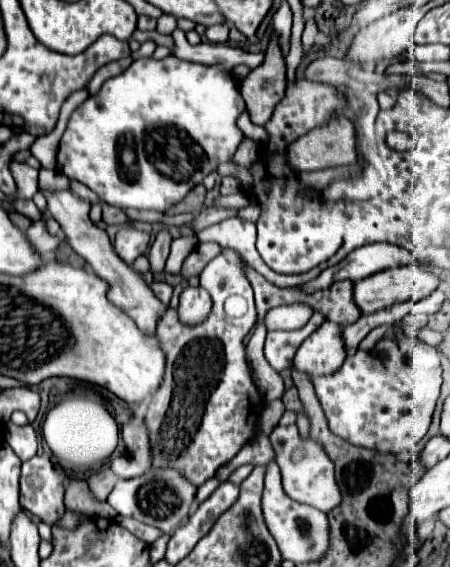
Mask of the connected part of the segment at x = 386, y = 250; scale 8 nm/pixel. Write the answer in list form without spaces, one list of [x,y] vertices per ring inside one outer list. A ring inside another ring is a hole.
[[[385,242],[365,244],[357,250],[353,250],[339,264],[325,268],[315,280],[307,282],[303,286],[303,290],[305,292],[323,290],[323,288],[329,288],[337,280],[357,282],[357,280],[377,274],[381,270],[387,270],[393,266],[407,266],[407,264],[417,264],[417,260],[413,258],[413,254],[409,254],[409,250],[405,250],[401,246],[393,246],[393,244],[385,244]]]

